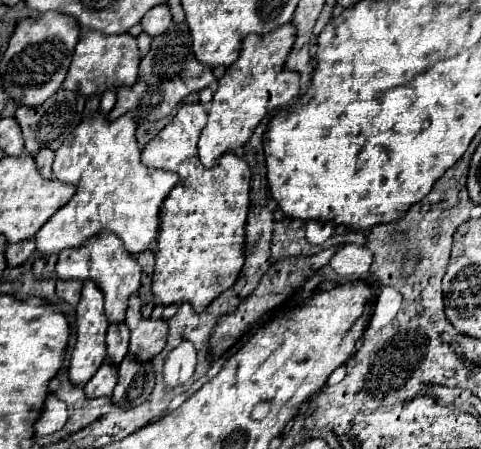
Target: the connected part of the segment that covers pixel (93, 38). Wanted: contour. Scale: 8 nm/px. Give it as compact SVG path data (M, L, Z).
M86 31L80 35L80 41L76 45L76 51L62 87L68 91L78 91L80 95L86 95L86 97L90 97L92 93L102 95L106 89L118 89L120 85L130 87L138 77L138 63L140 63L140 53L136 47L136 39L130 33L102 35L96 31L90 31L90 33Z

